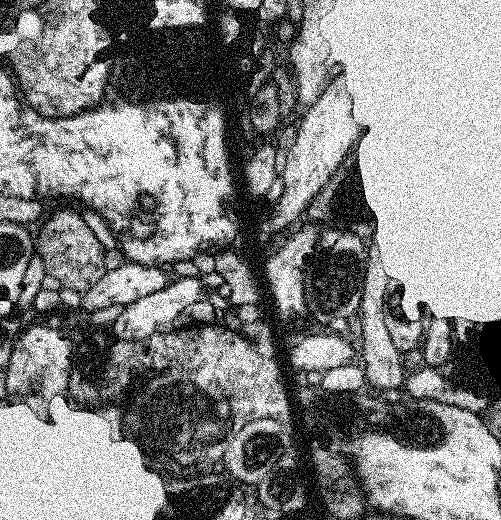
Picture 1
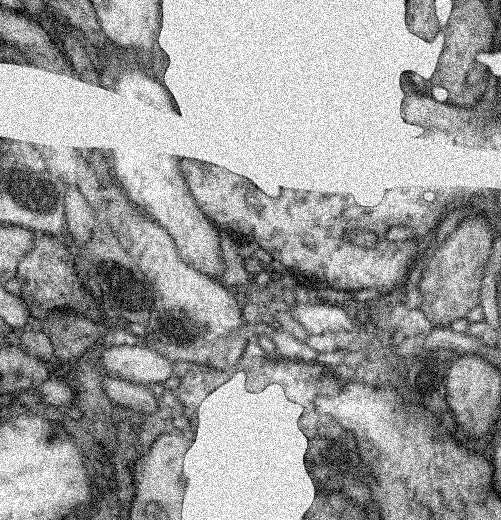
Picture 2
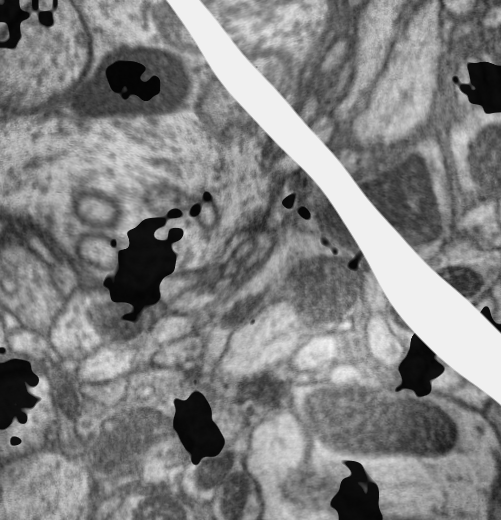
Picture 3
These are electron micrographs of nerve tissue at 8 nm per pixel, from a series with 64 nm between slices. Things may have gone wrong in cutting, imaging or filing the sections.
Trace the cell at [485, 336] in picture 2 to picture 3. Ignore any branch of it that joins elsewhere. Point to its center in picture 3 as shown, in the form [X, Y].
[26, 343]

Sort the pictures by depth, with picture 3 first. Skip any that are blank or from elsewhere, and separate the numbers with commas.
3, 1, 2

